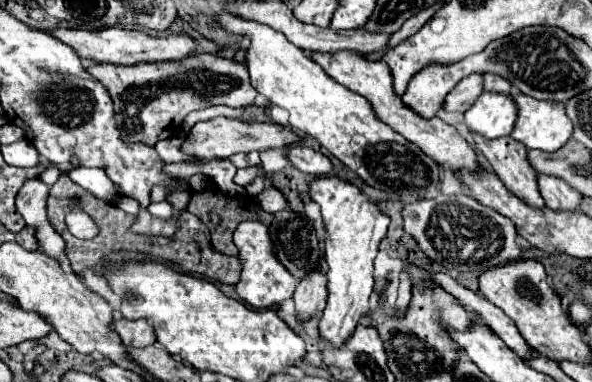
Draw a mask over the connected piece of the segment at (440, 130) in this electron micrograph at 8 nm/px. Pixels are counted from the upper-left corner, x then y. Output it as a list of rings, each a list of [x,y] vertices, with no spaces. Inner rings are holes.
[[[351,51],[311,53],[311,59],[315,63],[319,63],[323,67],[323,71],[331,79],[335,79],[337,83],[345,85],[353,93],[365,97],[371,103],[377,119],[387,123],[393,131],[403,135],[407,141],[415,143],[421,151],[425,151],[437,163],[447,165],[453,171],[463,169],[463,167],[465,169],[475,169],[477,167],[477,151],[473,151],[469,147],[469,143],[457,133],[455,127],[447,125],[439,117],[435,117],[435,119],[419,119],[419,115],[415,115],[413,111],[407,111],[407,107],[403,107],[401,99],[395,95],[395,91],[391,87],[391,71],[389,71],[387,65],[383,65],[383,61],[369,61],[361,53],[351,53]]]

